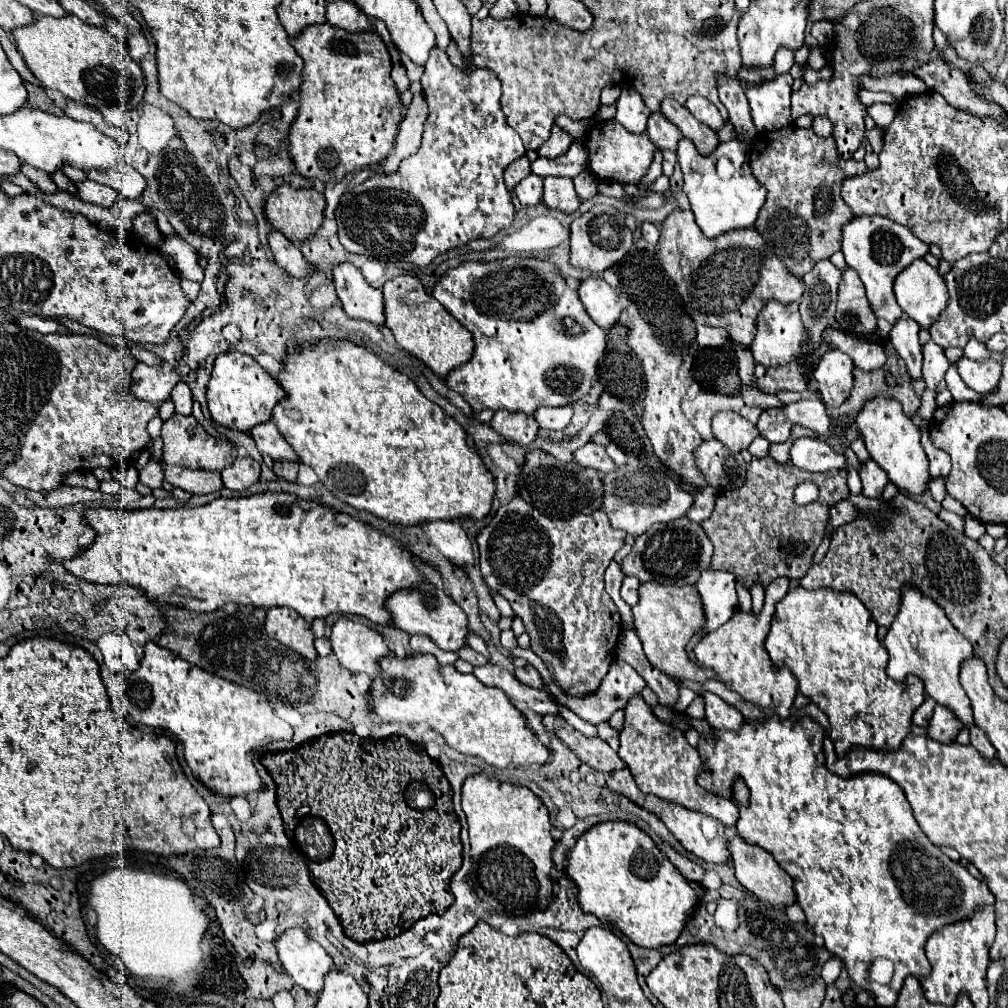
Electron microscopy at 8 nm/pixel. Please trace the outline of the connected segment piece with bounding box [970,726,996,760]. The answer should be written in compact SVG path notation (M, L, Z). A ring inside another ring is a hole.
M970 726L970 744L984 756L984 758L996 758L996 750L990 744L990 740L986 738L986 734L978 728L978 726Z

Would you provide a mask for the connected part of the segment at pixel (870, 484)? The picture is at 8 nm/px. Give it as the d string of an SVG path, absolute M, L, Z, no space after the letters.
M872 460L862 464L860 478L862 478L862 496L866 498L880 498L884 486L888 484L888 476Z

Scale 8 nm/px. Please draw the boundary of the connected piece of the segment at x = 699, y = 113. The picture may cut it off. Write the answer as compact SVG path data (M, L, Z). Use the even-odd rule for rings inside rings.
M692 96L692 98L688 98L688 102L684 106L690 110L690 114L698 122L704 122L712 130L720 130L726 124L726 120L720 116L718 108L704 96Z

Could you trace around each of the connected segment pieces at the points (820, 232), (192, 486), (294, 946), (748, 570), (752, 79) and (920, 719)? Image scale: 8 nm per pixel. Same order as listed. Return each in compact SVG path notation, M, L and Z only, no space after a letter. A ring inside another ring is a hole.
M796 124L784 130L758 134L754 140L748 154L750 168L756 180L768 190L768 200L758 214L756 230L788 272L802 278L818 260L830 258L840 250L842 226L854 220L850 206L840 196L842 180L850 174L864 174L868 168L854 158L840 158L832 136L820 138L812 128L804 130Z
M154 440L152 442L152 456L158 460L158 464L164 470L164 480L174 486L182 488L188 494L210 494L222 488L220 482L220 472L210 472L210 470L184 470L182 466L168 466L162 460L162 442Z
M288 928L276 938L274 946L284 970L294 978L294 982L306 992L318 994L324 984L324 974L332 964L332 958L324 948L302 928Z
M772 456L752 458L748 464L744 488L720 494L712 516L700 524L714 544L710 570L724 570L734 574L734 578L748 590L754 584L768 588L768 584L780 576L792 580L802 578L810 570L812 554L824 538L828 506L832 506L832 502L844 500L846 496L848 486L844 468L820 474L804 474L790 462L780 464ZM806 480L820 486L820 496L810 506L796 506L792 492L800 482Z
M740 70L738 78L744 78L748 80L750 84L762 84L762 82L768 82L768 80L774 80L776 78L776 70Z
M926 696L926 700L922 702L922 706L918 706L918 708L916 708L914 718L912 718L912 724L926 728L926 726L928 726L928 722L930 722L930 718L932 718L934 706L936 706L936 702L932 702L932 698L928 698L928 696Z

